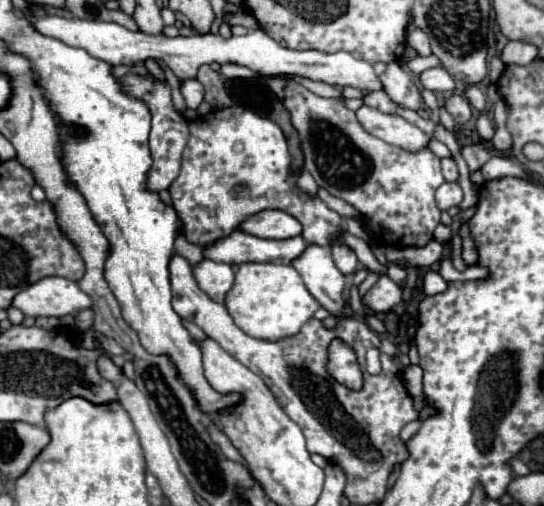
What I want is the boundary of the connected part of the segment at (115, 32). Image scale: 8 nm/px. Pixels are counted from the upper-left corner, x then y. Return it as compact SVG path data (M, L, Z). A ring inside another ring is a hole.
M46 16L46 18L36 20L34 24L40 34L56 38L74 48L84 48L90 56L96 56L98 60L104 60L112 66L136 64L148 58L152 60L160 58L170 66L170 70L178 76L178 80L194 78L202 64L218 62L218 64L246 66L264 76L292 74L292 76L302 76L310 80L320 80L320 82L340 86L340 88L354 86L354 88L360 88L362 92L372 92L372 90L382 88L372 64L358 60L348 52L326 54L326 52L316 52L316 50L284 48L260 28L244 36L230 36L230 38L222 38L220 34L192 34L192 36L168 38L164 34L152 36L144 32L130 32L124 26L112 24L112 22L100 22L100 20L94 22L94 20L80 20L80 18L70 18L70 16Z

